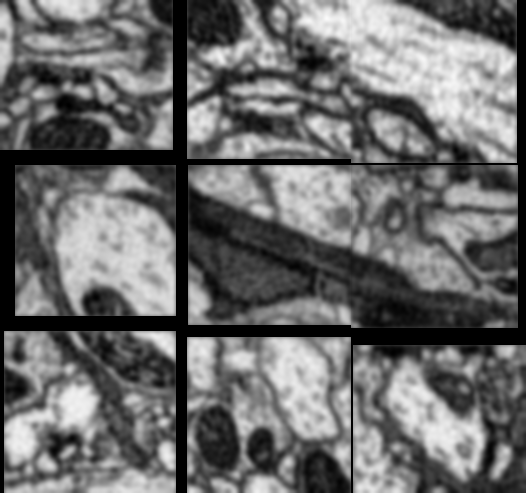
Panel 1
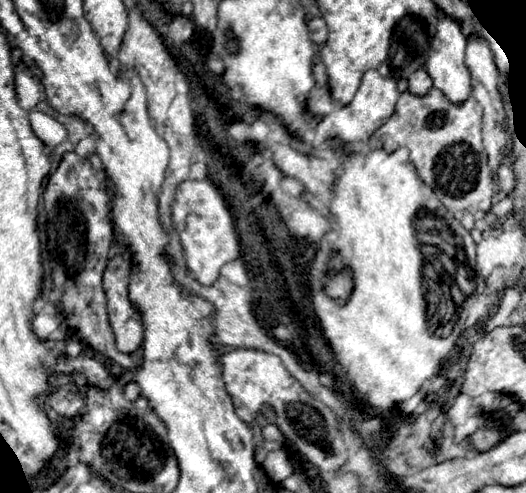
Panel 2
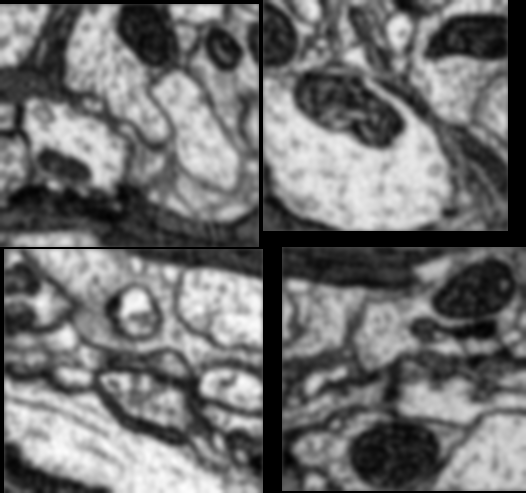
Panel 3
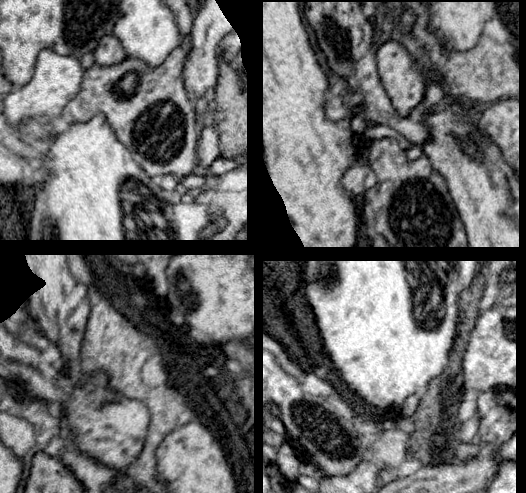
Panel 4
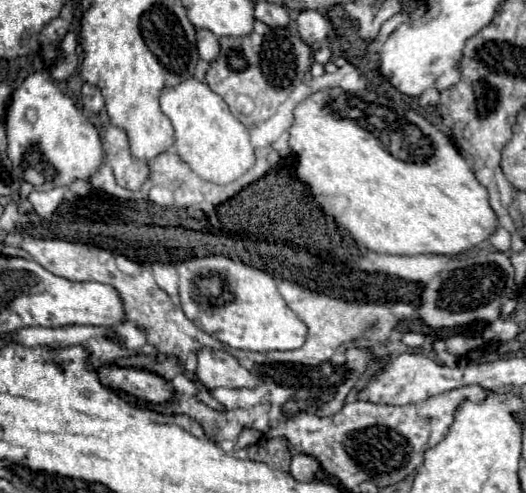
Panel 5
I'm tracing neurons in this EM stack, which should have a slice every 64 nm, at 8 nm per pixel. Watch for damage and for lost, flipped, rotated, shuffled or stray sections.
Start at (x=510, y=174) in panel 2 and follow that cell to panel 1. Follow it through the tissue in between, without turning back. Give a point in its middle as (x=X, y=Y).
(x=171, y=454)

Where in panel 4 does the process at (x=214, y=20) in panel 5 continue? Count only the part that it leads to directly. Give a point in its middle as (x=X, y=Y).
(x=143, y=25)

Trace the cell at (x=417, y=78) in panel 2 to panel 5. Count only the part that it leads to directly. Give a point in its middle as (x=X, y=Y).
(x=208, y=45)

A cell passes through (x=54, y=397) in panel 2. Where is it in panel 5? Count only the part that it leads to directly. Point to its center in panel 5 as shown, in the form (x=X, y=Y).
(x=303, y=467)

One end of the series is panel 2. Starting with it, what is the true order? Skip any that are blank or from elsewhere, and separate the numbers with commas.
2, 4, 3, 1, 5

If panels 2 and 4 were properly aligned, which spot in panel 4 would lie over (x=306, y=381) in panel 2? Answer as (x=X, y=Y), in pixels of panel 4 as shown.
(x=304, y=374)

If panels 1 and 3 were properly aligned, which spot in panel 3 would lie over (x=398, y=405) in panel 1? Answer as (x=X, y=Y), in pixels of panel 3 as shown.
(x=104, y=143)

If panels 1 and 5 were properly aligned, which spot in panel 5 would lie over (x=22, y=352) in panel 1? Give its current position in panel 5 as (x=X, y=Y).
(x=478, y=98)

